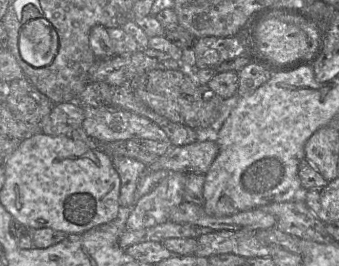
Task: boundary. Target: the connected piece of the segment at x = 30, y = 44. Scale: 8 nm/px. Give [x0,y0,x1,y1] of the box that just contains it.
[19,17,58,67]

